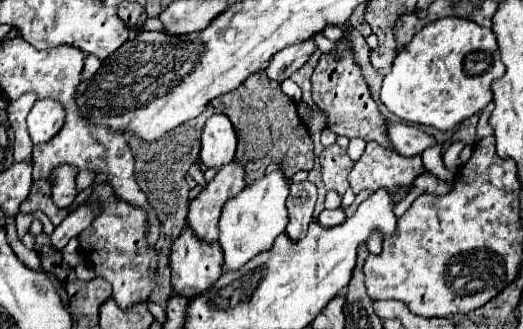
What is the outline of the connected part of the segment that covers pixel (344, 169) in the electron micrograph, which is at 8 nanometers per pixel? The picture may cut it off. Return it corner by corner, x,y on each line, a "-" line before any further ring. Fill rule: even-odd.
338,144
324,148
320,154
320,172
326,190
336,190
338,194
344,194
348,188
348,174
352,166
352,158

